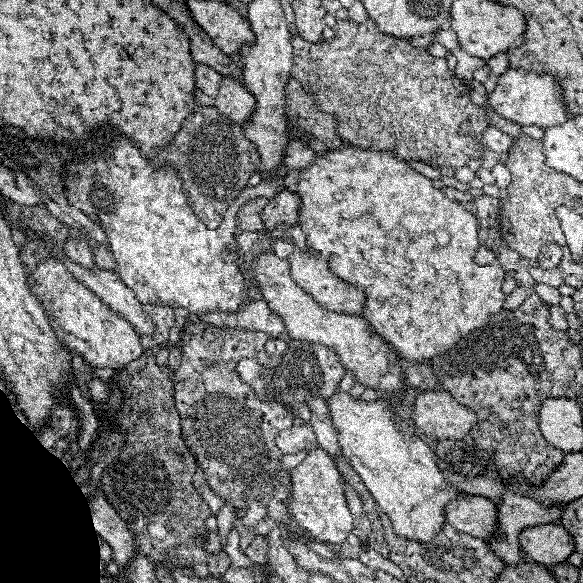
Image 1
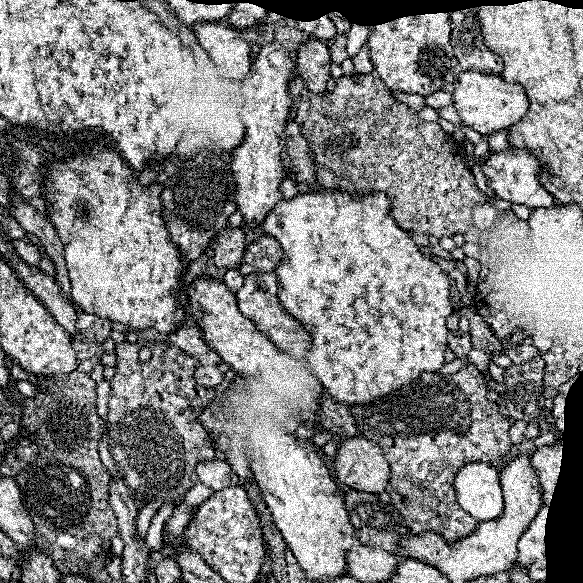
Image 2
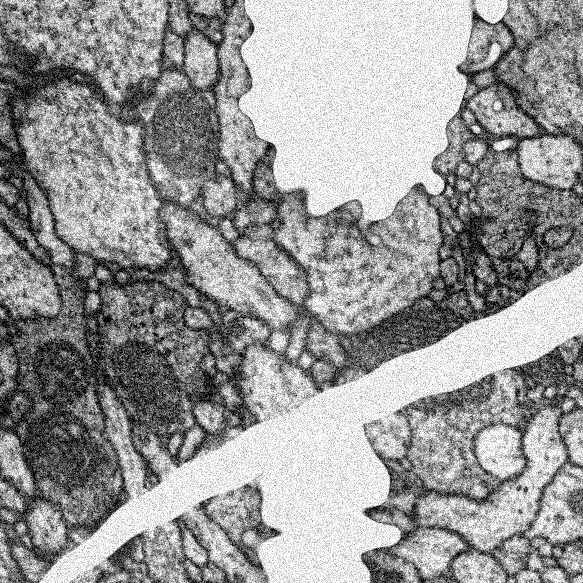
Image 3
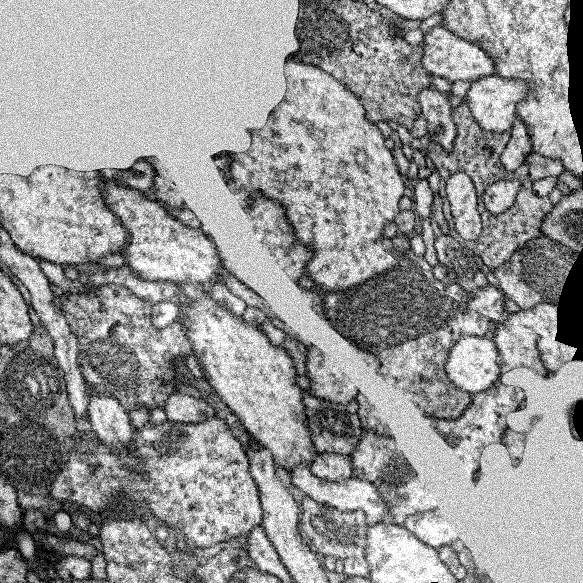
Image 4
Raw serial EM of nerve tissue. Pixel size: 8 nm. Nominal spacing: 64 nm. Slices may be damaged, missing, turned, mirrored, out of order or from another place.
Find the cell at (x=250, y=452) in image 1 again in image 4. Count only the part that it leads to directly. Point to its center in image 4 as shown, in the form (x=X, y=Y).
(x=123, y=354)

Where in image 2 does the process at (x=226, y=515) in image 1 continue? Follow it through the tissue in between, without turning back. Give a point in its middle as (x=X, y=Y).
(x=146, y=515)

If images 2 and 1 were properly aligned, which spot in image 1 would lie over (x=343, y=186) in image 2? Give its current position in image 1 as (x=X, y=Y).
(x=353, y=135)

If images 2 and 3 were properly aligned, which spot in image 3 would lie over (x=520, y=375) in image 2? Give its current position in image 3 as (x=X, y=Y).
(x=512, y=293)

